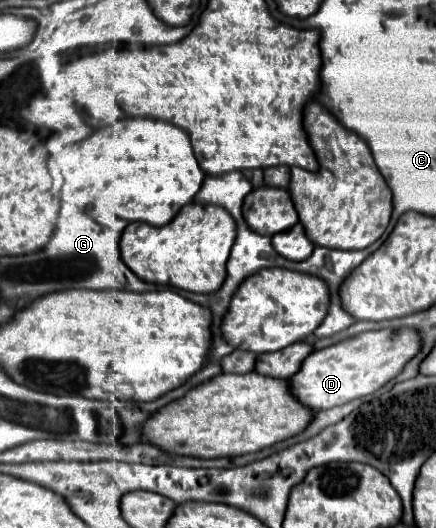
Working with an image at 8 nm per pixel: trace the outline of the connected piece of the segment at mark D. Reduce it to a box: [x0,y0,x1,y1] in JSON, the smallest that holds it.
[288,329,420,411]

